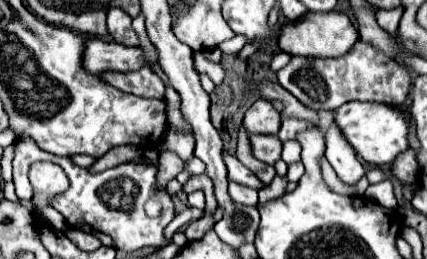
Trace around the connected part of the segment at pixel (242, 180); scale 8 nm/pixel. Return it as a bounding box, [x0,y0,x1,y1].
[223,153,265,189]

